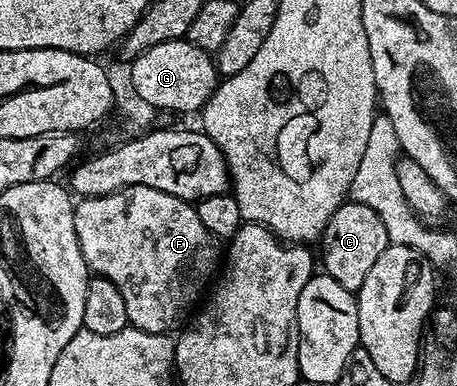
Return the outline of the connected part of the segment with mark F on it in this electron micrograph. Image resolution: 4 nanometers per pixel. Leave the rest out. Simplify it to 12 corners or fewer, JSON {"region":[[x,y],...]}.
{"region":[[79,199],[86,267],[130,324],[173,333],[220,264],[195,205]]}

